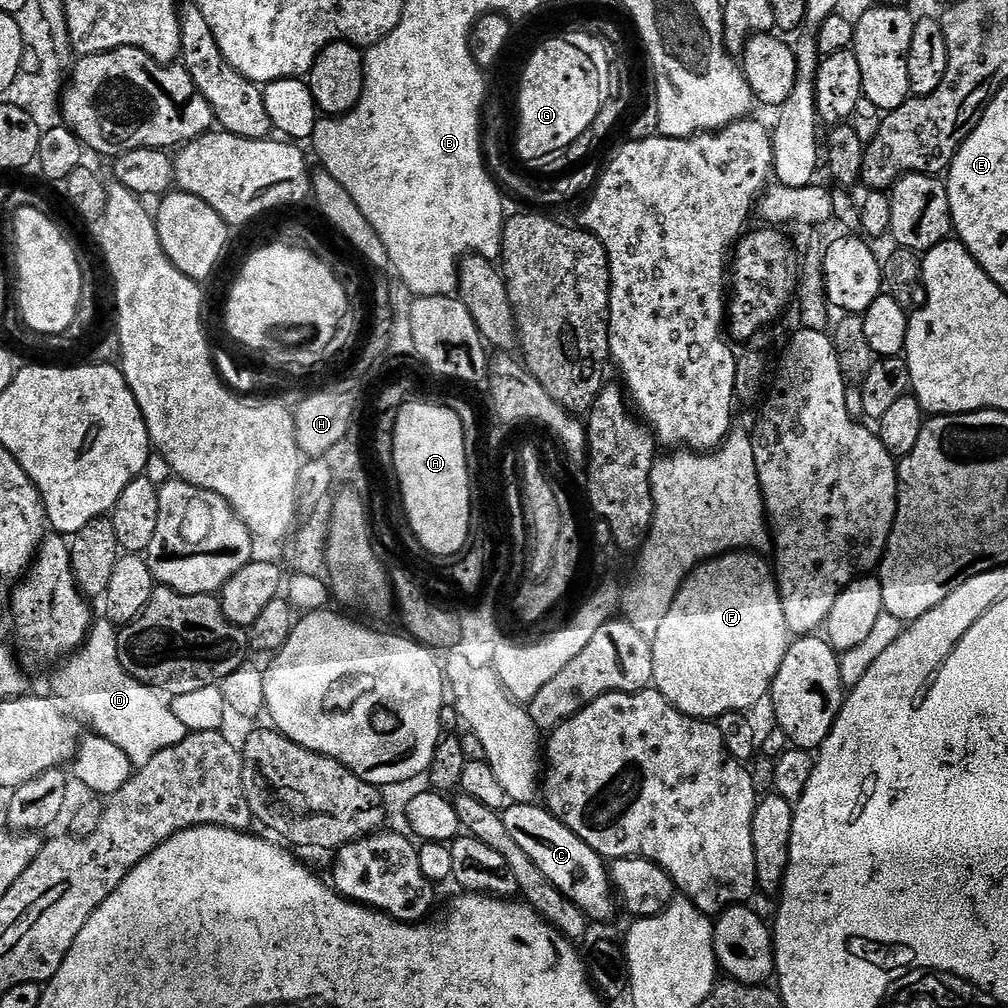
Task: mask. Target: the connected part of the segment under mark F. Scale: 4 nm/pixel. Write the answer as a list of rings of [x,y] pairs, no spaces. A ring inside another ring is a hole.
[[[741,550],[738,552],[726,552],[722,556],[714,556],[711,560],[705,560],[703,564],[697,564],[696,569],[684,579],[684,585],[678,590],[670,610],[666,610],[666,618],[663,619],[661,628],[652,640],[652,657],[654,658],[655,691],[661,692],[679,712],[686,716],[695,716],[709,722],[727,715],[728,713],[747,713],[747,708],[752,708],[760,699],[767,697],[772,690],[772,683],[776,677],[778,662],[786,658],[786,650],[790,643],[790,633],[786,626],[786,614],[782,614],[782,598],[776,587],[776,573],[773,565],[768,564],[763,555]]]

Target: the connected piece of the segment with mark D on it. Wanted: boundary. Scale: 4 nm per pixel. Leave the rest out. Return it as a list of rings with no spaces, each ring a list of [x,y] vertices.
[[[107,618],[97,619],[92,626],[91,631],[88,633],[88,637],[85,640],[85,644],[76,653],[73,653],[63,664],[62,668],[58,669],[56,674],[52,678],[52,688],[51,691],[53,695],[61,702],[64,703],[75,715],[80,714],[91,726],[91,731],[100,737],[105,738],[113,742],[126,756],[131,760],[133,767],[141,768],[146,763],[150,762],[150,759],[154,758],[156,754],[160,754],[162,750],[169,749],[170,746],[178,745],[179,742],[185,740],[185,738],[190,734],[186,726],[182,724],[180,719],[174,715],[173,710],[171,710],[169,703],[165,700],[165,697],[152,688],[151,685],[146,685],[138,679],[134,679],[132,675],[122,666],[121,659],[118,657],[118,638],[119,631],[117,625],[112,623],[111,620]]]

